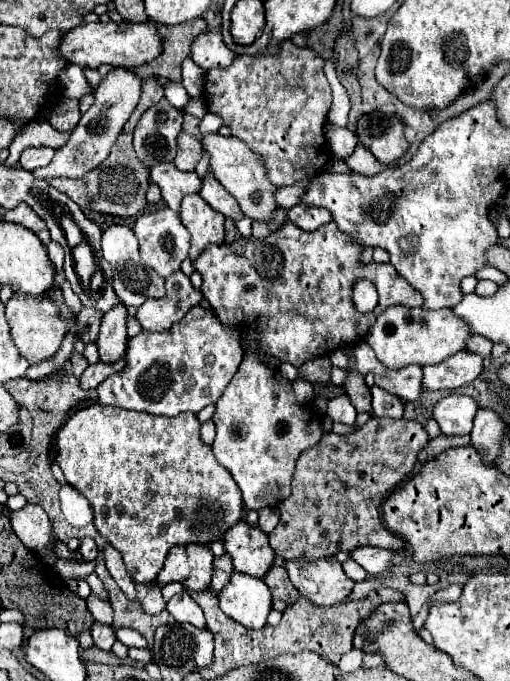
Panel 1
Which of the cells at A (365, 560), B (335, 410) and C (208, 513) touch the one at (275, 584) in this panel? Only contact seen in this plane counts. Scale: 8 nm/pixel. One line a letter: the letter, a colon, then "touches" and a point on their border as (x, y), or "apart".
A: apart
B: apart
C: apart

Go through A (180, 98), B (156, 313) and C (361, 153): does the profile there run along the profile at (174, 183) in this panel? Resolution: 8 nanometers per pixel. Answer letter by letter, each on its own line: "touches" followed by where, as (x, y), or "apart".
A: apart
B: apart
C: apart

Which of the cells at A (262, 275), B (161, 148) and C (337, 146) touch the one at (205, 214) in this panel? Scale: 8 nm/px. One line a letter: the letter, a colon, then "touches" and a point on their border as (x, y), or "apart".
A: touches (206, 248)
B: apart
C: apart

